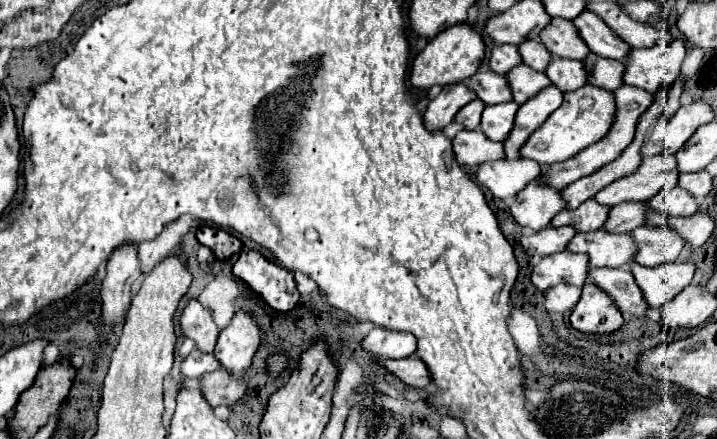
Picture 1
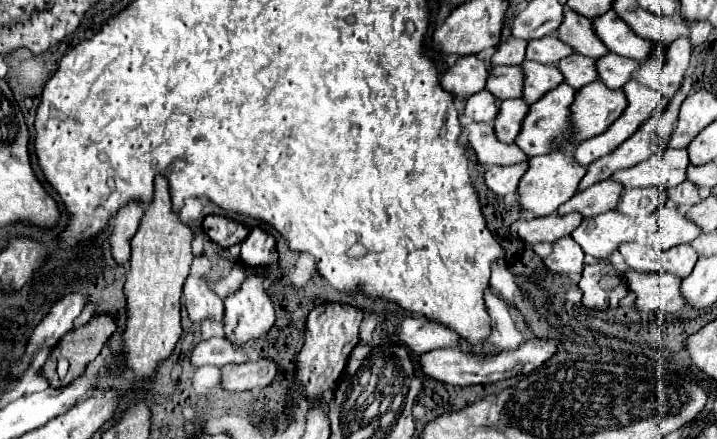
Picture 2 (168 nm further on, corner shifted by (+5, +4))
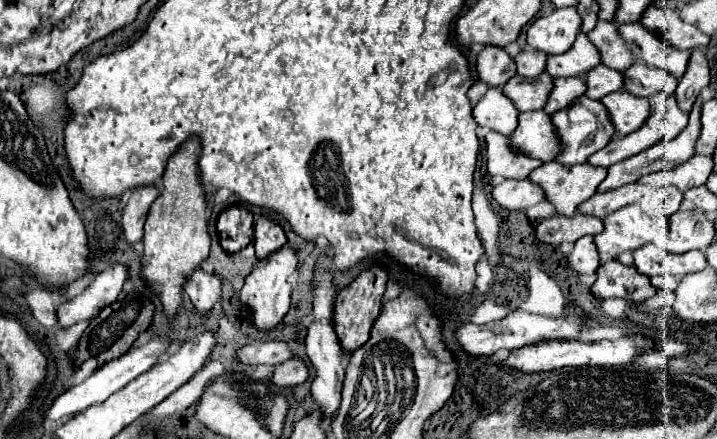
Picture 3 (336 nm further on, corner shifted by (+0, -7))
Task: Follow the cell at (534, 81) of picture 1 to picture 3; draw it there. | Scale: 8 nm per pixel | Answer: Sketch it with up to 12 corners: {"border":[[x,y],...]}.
{"border":[[583,77],[553,79],[543,107],[547,115],[571,105],[585,93]]}

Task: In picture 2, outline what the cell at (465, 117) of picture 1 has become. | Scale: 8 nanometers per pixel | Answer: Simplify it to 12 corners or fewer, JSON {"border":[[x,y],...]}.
{"border":[[476,92],[468,98],[466,116],[492,122],[498,116],[496,96]]}

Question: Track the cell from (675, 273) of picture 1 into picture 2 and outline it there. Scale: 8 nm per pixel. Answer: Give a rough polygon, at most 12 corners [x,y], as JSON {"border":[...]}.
{"border":[[636,242],[620,248],[640,272],[686,278],[698,254],[690,244],[652,250]]}

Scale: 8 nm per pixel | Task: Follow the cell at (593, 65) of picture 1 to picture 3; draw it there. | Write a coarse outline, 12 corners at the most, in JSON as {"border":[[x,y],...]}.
{"border":[[643,63],[623,71],[623,89],[635,97],[673,95],[677,79]]}

